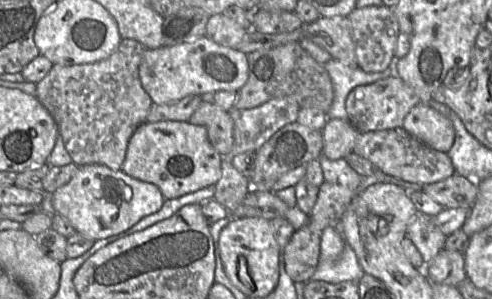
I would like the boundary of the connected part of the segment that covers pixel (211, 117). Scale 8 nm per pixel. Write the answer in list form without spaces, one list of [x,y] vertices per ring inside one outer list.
[[[203,99],[188,122],[204,126],[212,146],[222,156],[231,156],[233,148],[233,120],[228,111],[210,99]]]

